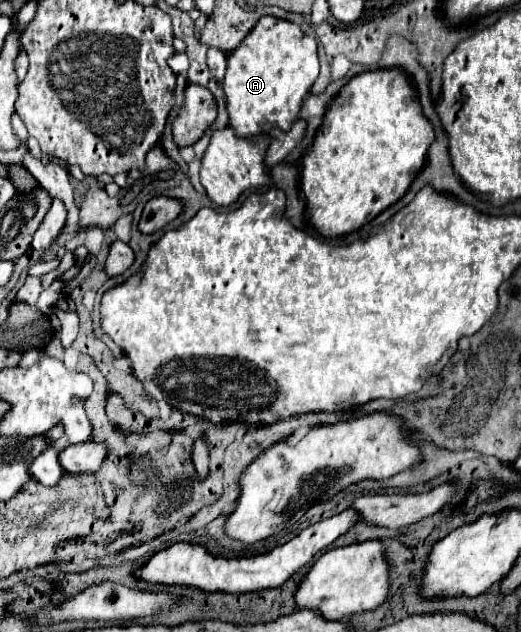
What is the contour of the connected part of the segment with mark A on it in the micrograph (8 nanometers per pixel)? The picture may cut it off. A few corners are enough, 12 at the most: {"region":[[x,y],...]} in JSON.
{"region":[[262,16],[228,54],[230,128],[290,130],[318,42]]}

